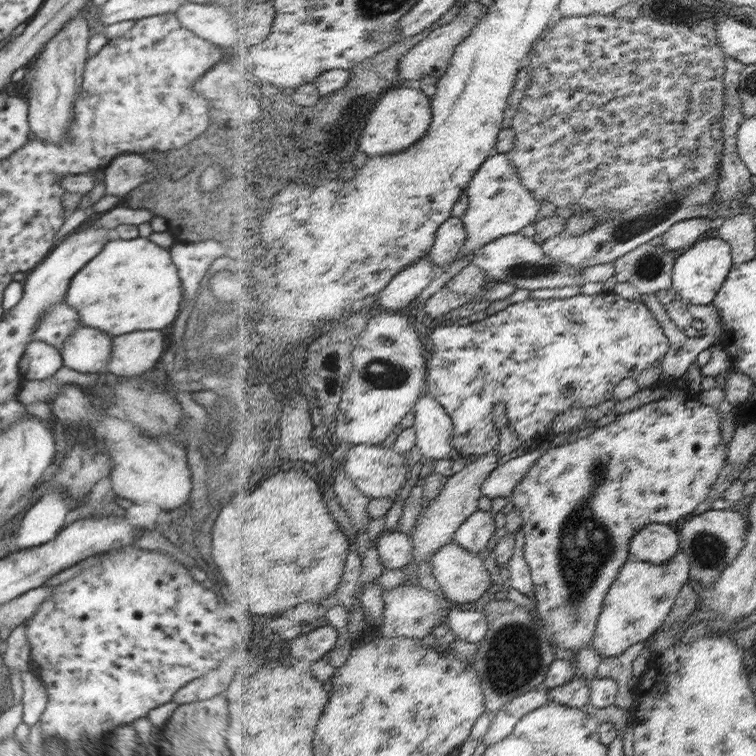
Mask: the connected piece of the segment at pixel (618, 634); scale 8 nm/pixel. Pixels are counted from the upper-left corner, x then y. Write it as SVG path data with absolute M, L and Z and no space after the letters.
M680 551L670 564L662 565L631 557L608 593L600 617L595 647L604 659L622 656L632 646L654 637L670 618L676 600L680 598L680 590L689 578L689 566L688 555L684 551Z

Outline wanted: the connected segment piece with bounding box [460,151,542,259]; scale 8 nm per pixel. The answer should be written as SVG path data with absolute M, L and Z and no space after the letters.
M510 151L491 156L476 174L467 192L470 195L470 208L464 219L468 229L468 242L460 259L468 254L474 254L496 239L524 230L536 221L542 208L536 193L526 187L518 167L514 165L514 155Z

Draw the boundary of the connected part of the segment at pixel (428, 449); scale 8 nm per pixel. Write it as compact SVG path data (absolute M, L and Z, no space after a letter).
M426 392L416 404L416 434L418 447L422 454L434 460L458 457L456 442L456 423L454 417L446 410L435 396Z

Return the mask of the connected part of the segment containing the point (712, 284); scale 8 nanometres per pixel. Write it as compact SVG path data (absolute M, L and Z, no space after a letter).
M720 237L698 240L694 245L679 254L673 275L673 289L679 300L690 304L710 304L719 295L719 290L734 268L731 246Z

